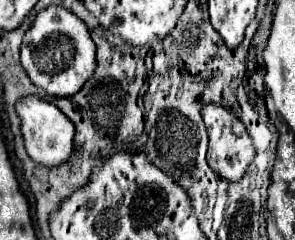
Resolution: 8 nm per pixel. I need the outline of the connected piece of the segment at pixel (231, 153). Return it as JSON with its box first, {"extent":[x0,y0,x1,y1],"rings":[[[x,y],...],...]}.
{"extent":[202,105,254,183],"rings":[[[206,105],[204,111],[202,111],[202,117],[204,117],[204,125],[206,125],[206,133],[208,133],[208,165],[210,169],[224,181],[230,181],[230,183],[238,183],[248,165],[254,161],[254,145],[244,129],[244,125],[232,115],[228,113],[224,107],[220,105]]]}

